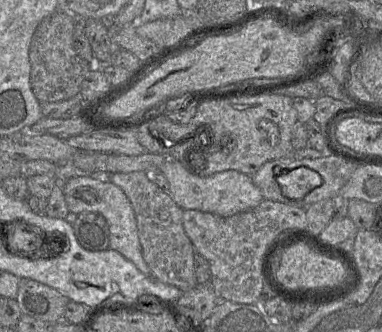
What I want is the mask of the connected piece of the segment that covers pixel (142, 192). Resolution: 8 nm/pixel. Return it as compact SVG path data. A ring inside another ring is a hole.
M117 172L105 176L120 187L131 202L142 255L151 270L151 276L159 282L178 287L182 292L198 286L194 270L195 247L182 223L184 210L176 204L169 193L165 193L157 186L149 172Z

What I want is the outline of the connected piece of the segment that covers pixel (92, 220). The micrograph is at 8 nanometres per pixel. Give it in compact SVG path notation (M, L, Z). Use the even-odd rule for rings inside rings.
M96 212L79 213L72 226L77 240L85 249L109 249L109 227L103 215Z

